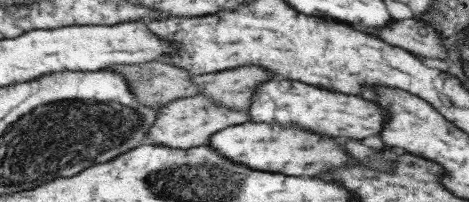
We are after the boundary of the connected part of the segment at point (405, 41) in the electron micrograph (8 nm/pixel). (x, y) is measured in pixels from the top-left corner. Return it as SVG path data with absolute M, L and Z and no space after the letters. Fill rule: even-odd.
M418 18L395 19L387 23L387 27L367 28L367 32L381 38L386 44L408 50L413 55L445 60L446 50L441 46L440 33Z

